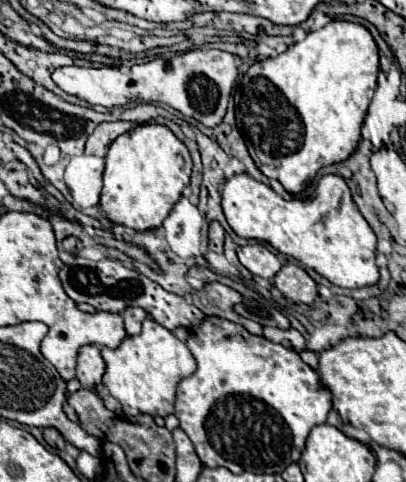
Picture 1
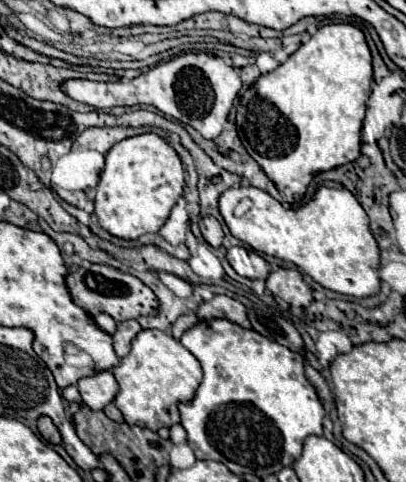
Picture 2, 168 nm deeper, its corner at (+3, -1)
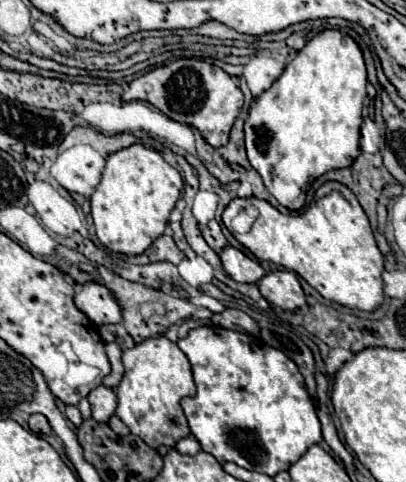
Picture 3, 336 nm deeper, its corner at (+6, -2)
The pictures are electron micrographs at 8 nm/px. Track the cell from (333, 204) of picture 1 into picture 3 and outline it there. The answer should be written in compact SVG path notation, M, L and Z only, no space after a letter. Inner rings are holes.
M330 192L324 198L316 200L304 214L280 214L274 206L270 206L266 200L260 198L232 198L230 204L226 206L222 220L234 218L240 210L246 206L256 206L260 216L252 224L252 228L244 234L234 234L234 238L246 246L258 260L274 262L278 266L284 266L288 270L294 270L300 274L314 290L318 290L324 298L338 302L348 308L378 308L382 298L384 298L384 282L382 282L382 270L384 270L384 258L374 242L372 228L368 224L366 216L358 216L356 208L362 208L360 204L350 204L340 192Z

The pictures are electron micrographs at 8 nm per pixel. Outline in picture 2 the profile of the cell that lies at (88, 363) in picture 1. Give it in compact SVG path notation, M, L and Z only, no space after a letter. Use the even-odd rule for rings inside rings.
M101 371L97 375L83 377L77 383L77 387L79 387L83 403L93 411L99 411L107 403L111 403L119 391L119 385L117 385L113 373L109 373L109 371Z

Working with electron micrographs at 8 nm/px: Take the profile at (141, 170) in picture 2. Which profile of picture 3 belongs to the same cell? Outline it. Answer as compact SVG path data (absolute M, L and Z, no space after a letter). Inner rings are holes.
M132 144L106 158L102 180L92 194L92 218L98 240L112 252L142 254L166 228L168 216L180 198L182 178L164 156L144 144Z

